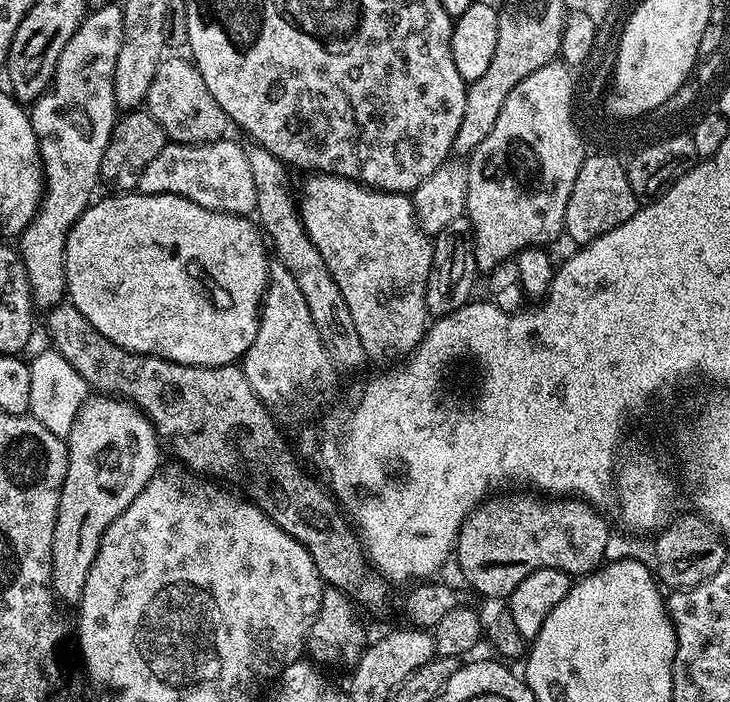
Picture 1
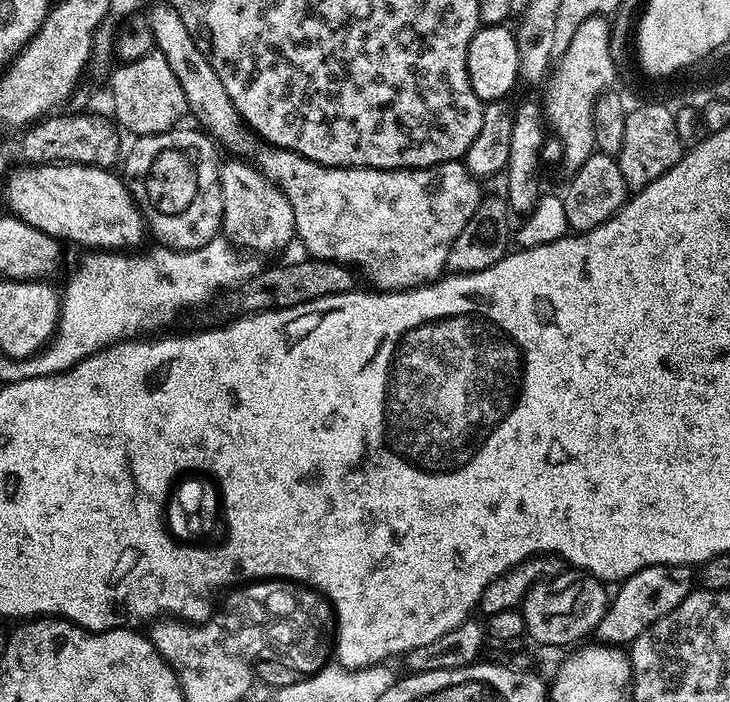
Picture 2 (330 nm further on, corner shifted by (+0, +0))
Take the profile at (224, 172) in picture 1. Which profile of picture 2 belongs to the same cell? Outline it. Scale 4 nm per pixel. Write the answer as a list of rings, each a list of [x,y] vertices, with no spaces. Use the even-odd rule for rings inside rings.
[[[177,126],[171,132],[160,132],[156,136],[142,136],[135,141],[136,145],[132,149],[127,149],[126,155],[122,160],[123,179],[126,181],[128,191],[131,192],[136,207],[140,209],[140,214],[144,218],[147,231],[157,236],[159,243],[169,250],[179,250],[181,252],[193,252],[195,248],[206,246],[210,241],[217,239],[218,233],[221,231],[224,222],[224,207],[222,206],[222,190],[220,189],[220,170],[221,161],[216,161],[217,145],[203,131],[197,130],[195,127],[184,128],[185,126]]]

